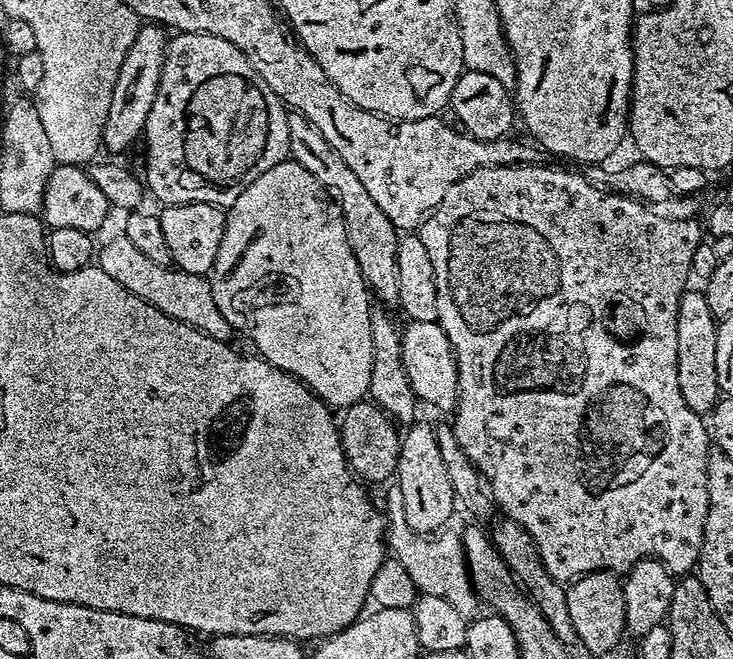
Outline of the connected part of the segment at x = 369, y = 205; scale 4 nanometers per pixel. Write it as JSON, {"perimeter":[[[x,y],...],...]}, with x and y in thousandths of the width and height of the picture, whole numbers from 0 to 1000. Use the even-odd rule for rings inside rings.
{"perimeter":[[[394,168],[393,196],[396,197],[396,215],[393,217],[393,235],[401,246],[417,252],[434,276],[439,276],[442,287],[450,294],[450,300],[461,313],[467,325],[467,337],[472,343],[472,367],[477,367],[477,379],[494,410],[494,422],[502,434],[502,442],[513,449],[520,463],[543,463],[543,367],[546,358],[542,346],[535,341],[532,331],[516,319],[510,300],[505,300],[499,282],[488,276],[483,258],[467,246],[465,237],[457,231],[456,222],[439,209],[434,191],[428,191],[409,170]]]}

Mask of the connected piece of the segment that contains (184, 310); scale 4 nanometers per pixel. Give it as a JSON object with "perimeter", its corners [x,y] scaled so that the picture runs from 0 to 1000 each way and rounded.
{"perimeter":[[[158,355],[158,360],[147,366],[138,379],[135,375],[131,401],[136,411],[154,422],[162,432],[187,446],[195,457],[246,492],[276,499],[297,517],[312,517],[317,513],[319,501],[297,470],[296,460],[292,458],[288,426],[282,420],[254,416],[252,411],[232,404],[217,404],[199,385],[191,384],[190,378],[166,355]]]}

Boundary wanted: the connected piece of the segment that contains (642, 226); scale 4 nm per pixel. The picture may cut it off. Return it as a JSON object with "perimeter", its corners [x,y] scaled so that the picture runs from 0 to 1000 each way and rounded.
{"perimeter":[[[735,247],[735,249],[686,249],[686,250],[685,250],[685,252],[674,252],[674,253],[673,253],[673,255],[653,255],[653,256],[652,256],[652,258],[647,258],[647,259],[645,259],[645,261],[643,261],[643,263],[641,263],[641,264],[636,264],[636,266],[634,266],[634,267],[633,267],[633,269],[632,269],[632,270],[629,270],[629,272],[628,272],[628,273],[626,273],[626,275],[625,275],[625,276],[619,276],[619,282],[614,282],[614,288],[608,288],[608,294],[607,294],[607,296],[606,296],[606,299],[604,299],[604,300],[603,300],[603,307],[598,307],[598,313],[596,313],[596,314],[595,314],[595,316],[593,316],[593,319],[591,319],[591,322],[589,322],[589,323],[587,323],[587,326],[585,326],[585,328],[584,328],[584,329],[583,329],[583,331],[581,331],[581,332],[580,332],[580,334],[578,334],[578,337],[577,337],[577,340],[574,340],[574,341],[573,341],[573,344],[572,344],[572,347],[570,347],[570,357],[572,357],[572,361],[573,361],[573,366],[574,366],[574,367],[576,367],[576,373],[581,373],[581,379],[583,379],[583,382],[585,382],[585,385],[587,385],[587,399],[588,399],[588,401],[589,401],[589,402],[591,402],[591,404],[592,404],[592,428],[593,428],[593,429],[595,429],[595,439],[596,439],[596,440],[598,440],[598,452],[596,452],[596,454],[595,454],[595,490],[596,490],[596,492],[600,492],[600,493],[602,493],[602,495],[603,495],[603,501],[604,501],[604,502],[606,502],[606,505],[607,505],[607,507],[608,507],[608,513],[611,513],[611,514],[613,514],[613,516],[614,516],[614,525],[615,525],[615,527],[617,527],[617,536],[618,536],[618,537],[619,537],[619,543],[621,543],[621,545],[622,545],[622,560],[623,560],[623,561],[625,561],[625,598],[623,598],[623,601],[622,601],[622,616],[621,616],[621,621],[619,621],[619,630],[618,630],[618,631],[617,631],[617,633],[615,633],[615,636],[617,636],[617,634],[618,634],[618,637],[617,637],[617,639],[614,639],[614,648],[615,648],[615,653],[617,653],[617,657],[618,657],[618,659],[619,659],[619,665],[625,665],[625,677],[626,677],[626,678],[628,678],[628,681],[630,681],[630,683],[632,683],[632,684],[633,684],[633,687],[634,687],[634,689],[636,689],[636,695],[638,695],[638,697],[640,697],[640,698],[641,698],[641,701],[643,701],[643,703],[644,703],[644,706],[647,706],[647,709],[648,709],[648,710],[649,710],[649,712],[652,712],[652,715],[653,715],[653,716],[655,716],[655,719],[656,719],[656,722],[659,722],[659,724],[660,724],[660,727],[662,727],[662,730],[663,730],[663,741],[664,741],[664,745],[666,745],[666,747],[667,747],[667,748],[668,748],[668,753],[670,753],[670,747],[671,747],[671,753],[673,753],[673,756],[674,756],[674,757],[677,757],[677,765],[678,765],[678,768],[679,768],[679,769],[682,769],[682,771],[683,771],[683,774],[685,774],[685,775],[688,775],[688,777],[683,777],[683,778],[686,778],[686,781],[688,781],[688,783],[689,783],[689,785],[692,785],[692,788],[696,788],[696,789],[700,789],[700,792],[703,792],[703,794],[704,794],[704,795],[705,795],[705,798],[707,798],[707,800],[709,800],[709,801],[714,801],[714,803],[715,803],[715,806],[718,806],[718,807],[720,807],[720,810],[722,810],[722,813],[723,813],[723,816],[724,816],[724,818],[726,818],[726,822],[727,822],[727,825],[729,825],[729,829],[731,829],[731,830],[733,830],[733,832],[734,832],[734,841],[735,841],[735,842],[737,842],[737,847],[738,847],[738,850],[739,850],[739,859],[742,859],[742,860],[744,860],[744,862],[745,862],[745,865],[746,865],[746,866],[748,866],[748,869],[749,869],[749,871],[750,871],[750,877],[756,877],[756,879],[757,879],[757,880],[761,880],[761,882],[765,882],[765,883],[779,883],[779,882],[782,882],[782,880],[787,880],[787,879],[789,879],[789,877],[790,877],[790,874],[798,874],[798,873],[799,873],[799,871],[805,871],[805,869],[806,869],[806,868],[832,868],[832,869],[836,869],[836,871],[851,871],[851,869],[855,869],[855,866],[857,866],[857,863],[859,863],[859,862],[862,862],[862,860],[864,860],[864,859],[865,859],[865,857],[866,857],[866,856],[869,856],[869,853],[870,853],[870,851],[873,851],[873,850],[896,850],[896,851],[898,851],[898,853],[903,853],[903,859],[909,859],[909,865],[910,865],[910,866],[911,866],[911,868],[914,868],[914,869],[917,869],[917,873],[918,873],[918,874],[921,874],[921,876],[924,876],[924,877],[932,877],[932,876],[935,876],[935,874],[937,874],[937,873],[940,873],[940,869],[943,869],[943,868],[944,868],[944,866],[945,866],[945,863],[948,863],[948,862],[950,862],[950,860],[951,860],[951,857],[954,857],[954,854],[955,854],[955,836],[956,836],[956,835],[958,835],[958,822],[959,822],[959,821],[960,821],[960,800],[962,800],[962,798],[963,798],[963,780],[965,780],[965,778],[966,778],[966,769],[967,769],[967,768],[969,768],[969,750],[967,750],[967,748],[966,748],[966,687],[967,687],[967,684],[969,684],[969,663],[967,663],[967,659],[966,659],[966,646],[965,646],[965,642],[963,642],[963,637],[962,637],[962,633],[960,633],[960,631],[959,631],[959,630],[956,630],[956,627],[954,627],[954,625],[948,625],[948,624],[947,624],[947,622],[941,622],[941,616],[936,616],[936,604],[930,604],[930,592],[925,592],[925,495],[924,495],[924,493],[922,493],[922,484],[924,484],[924,483],[925,483],[925,458],[926,458],[926,457],[928,457],[928,454],[929,454],[929,452],[930,452],[930,446],[932,446],[932,445],[933,445],[933,443],[935,443],[935,440],[936,440],[936,439],[937,439],[937,437],[939,437],[939,436],[940,436],[940,431],[939,431],[939,411],[941,411],[941,410],[943,410],[943,407],[944,407],[944,376],[950,376],[950,375],[952,375],[952,373],[954,373],[954,370],[955,370],[955,346],[956,346],[956,352],[958,352],[958,340],[956,340],[956,335],[955,335],[955,340],[954,340],[954,337],[952,337],[952,335],[950,335],[950,334],[915,334],[915,331],[914,331],[914,329],[911,329],[911,328],[905,328],[905,325],[903,325],[903,323],[900,323],[900,322],[905,322],[905,320],[900,320],[900,319],[896,319],[896,317],[895,317],[895,316],[894,316],[894,314],[889,314],[889,313],[885,313],[885,311],[881,311],[881,310],[879,310],[879,308],[877,308],[877,307],[874,307],[874,305],[873,305],[873,303],[865,303],[865,302],[862,302],[862,299],[859,299],[859,297],[847,297],[847,296],[846,296],[846,293],[843,293],[843,291],[838,291],[838,290],[834,290],[834,288],[825,288],[825,287],[824,287],[824,285],[823,285],[823,284],[820,284],[820,281],[817,281],[817,279],[814,279],[814,278],[812,278],[812,276],[809,276],[809,275],[806,275],[806,273],[804,273],[804,272],[802,272],[802,269],[801,269],[801,266],[797,266],[797,264],[793,264],[793,263],[791,263],[791,267],[790,267],[790,264],[789,264],[789,263],[786,263],[786,261],[774,261],[774,258],[772,258],[772,256],[769,256],[769,255],[742,255],[742,253],[744,253],[744,252],[741,252],[741,250],[739,250],[739,249],[738,249],[738,247]]]}

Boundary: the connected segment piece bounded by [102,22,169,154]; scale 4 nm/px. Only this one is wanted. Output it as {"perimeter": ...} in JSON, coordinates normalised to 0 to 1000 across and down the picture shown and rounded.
{"perimeter":[[[202,33],[188,46],[177,76],[172,76],[172,88],[166,88],[166,100],[156,124],[156,143],[150,143],[150,173],[145,173],[139,214],[143,232],[169,231],[184,212],[187,217],[195,208],[199,173],[205,173],[205,161],[210,161],[210,149],[216,143],[216,124],[221,118],[224,79],[229,74],[229,64],[225,44],[217,36]]]}

